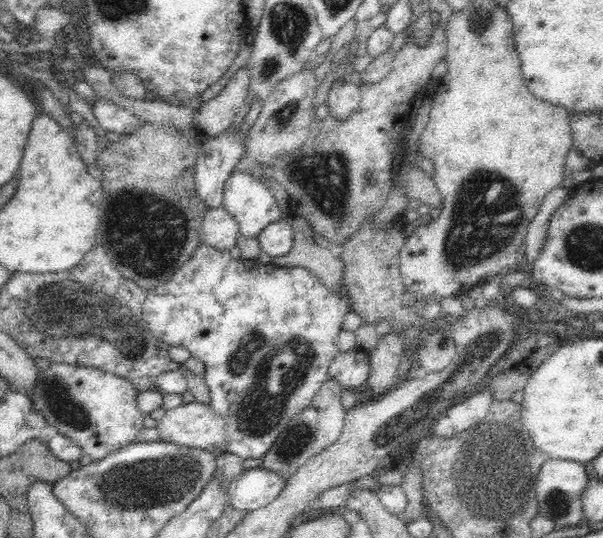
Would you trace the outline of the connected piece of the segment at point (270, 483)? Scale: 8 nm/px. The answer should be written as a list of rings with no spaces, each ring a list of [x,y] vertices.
[[[267,469],[242,470],[226,487],[226,499],[233,509],[248,514],[269,505],[285,484],[284,479]]]

